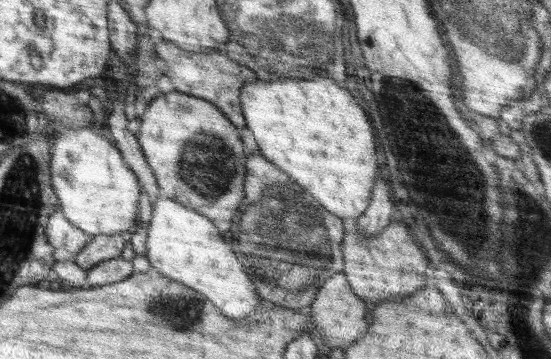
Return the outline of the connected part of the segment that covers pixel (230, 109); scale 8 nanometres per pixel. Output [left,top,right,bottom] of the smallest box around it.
[155,39,260,128]

